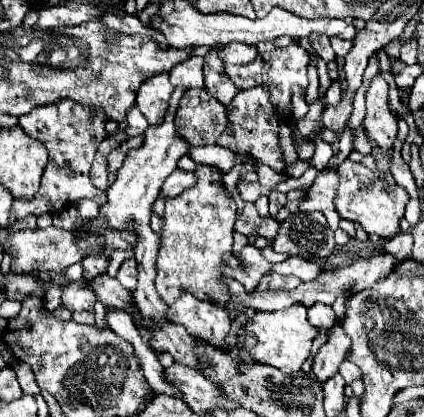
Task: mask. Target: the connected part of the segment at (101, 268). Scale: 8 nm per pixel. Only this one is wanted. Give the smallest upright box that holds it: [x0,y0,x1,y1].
[81,255,107,279]

